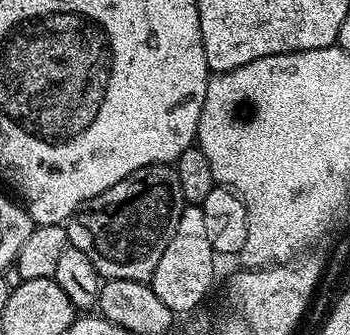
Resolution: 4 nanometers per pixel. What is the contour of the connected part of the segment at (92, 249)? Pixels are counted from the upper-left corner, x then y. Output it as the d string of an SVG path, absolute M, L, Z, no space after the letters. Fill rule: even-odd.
M171 165L141 167L137 171L133 171L133 175L121 179L121 183L113 183L113 187L109 187L109 191L101 191L101 195L97 195L92 201L88 201L70 221L66 222L67 240L74 248L85 251L85 255L89 255L89 259L93 259L93 267L97 267L100 278L133 279L134 281L150 282L153 271L157 267L157 263L161 259L161 255L165 251L169 239L173 235L173 231L177 231L177 219L181 219L181 211L183 210L184 204L185 202L181 195L181 179L177 179L177 171L174 167Z

